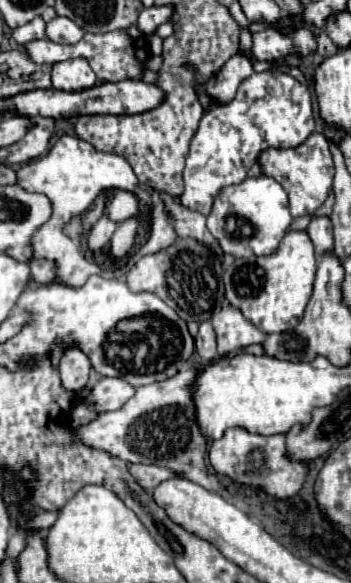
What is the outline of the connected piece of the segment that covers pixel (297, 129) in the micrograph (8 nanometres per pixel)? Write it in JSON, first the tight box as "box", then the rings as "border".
{"box":[179,69,315,215],"border":[[[275,69],[275,71],[263,71],[263,73],[253,73],[247,77],[239,89],[237,95],[231,103],[215,103],[201,87],[197,89],[197,97],[203,105],[203,119],[199,123],[199,129],[191,141],[191,151],[187,155],[187,165],[185,165],[185,191],[179,197],[181,205],[185,205],[191,211],[199,211],[203,215],[209,215],[211,205],[215,195],[219,193],[221,187],[239,183],[247,177],[249,167],[259,159],[259,155],[269,149],[289,149],[289,147],[299,147],[315,129],[315,119],[313,119],[313,103],[311,103],[311,91],[307,85],[291,77],[289,73]]]}

